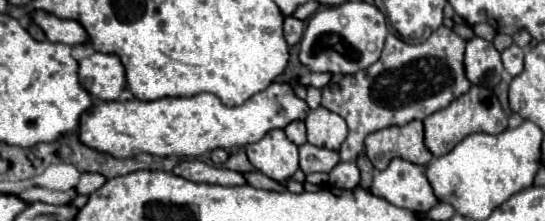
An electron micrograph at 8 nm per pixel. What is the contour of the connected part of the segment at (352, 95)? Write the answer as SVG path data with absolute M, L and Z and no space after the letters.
M440 26L422 44L408 44L388 34L378 62L368 70L342 76L324 86L322 106L340 114L348 124L348 138L340 146L340 158L344 162L356 160L364 150L364 138L368 134L388 126L404 126L412 120L424 120L468 92L472 84L464 76L464 44L466 42L446 26Z

